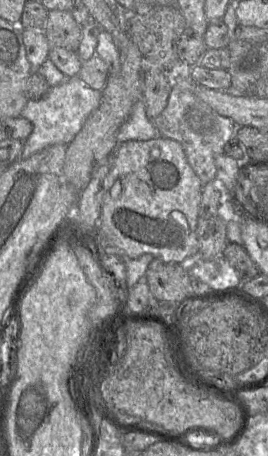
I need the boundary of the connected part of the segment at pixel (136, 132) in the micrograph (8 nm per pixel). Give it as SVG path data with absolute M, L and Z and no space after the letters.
M141 99L134 104L130 116L119 128L117 141L119 144L127 141L148 141L161 136L148 118L145 103Z

